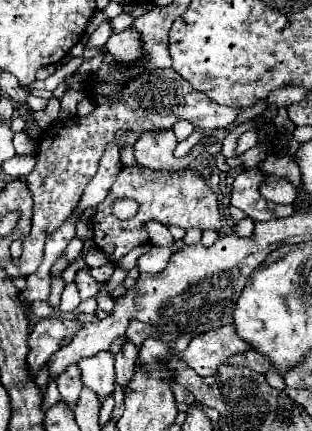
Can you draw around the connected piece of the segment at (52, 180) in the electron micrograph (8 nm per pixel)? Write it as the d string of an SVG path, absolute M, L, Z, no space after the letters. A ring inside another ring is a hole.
M173 68L147 72L131 80L119 94L119 102L109 102L101 96L93 96L91 88L87 88L85 94L95 100L95 110L89 116L75 116L51 124L39 138L35 170L25 178L33 194L33 228L23 240L23 252L19 256L19 270L25 276L33 274L39 268L47 236L53 234L77 208L83 188L97 172L105 144L113 140L113 134L117 130L131 130L131 136L127 136L127 140L123 142L135 144L143 128L171 128L175 120L183 118L189 120L195 128L217 130L231 126L241 114L239 108L217 104L207 94L193 90L191 84L187 84L187 80L183 80Z

